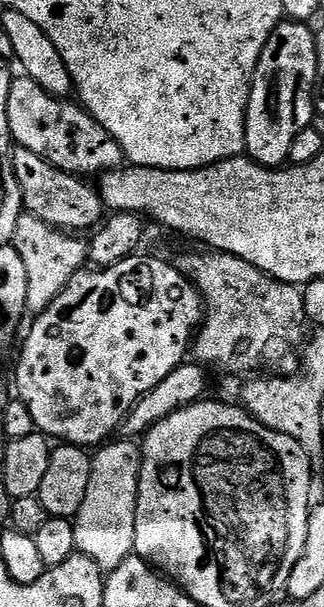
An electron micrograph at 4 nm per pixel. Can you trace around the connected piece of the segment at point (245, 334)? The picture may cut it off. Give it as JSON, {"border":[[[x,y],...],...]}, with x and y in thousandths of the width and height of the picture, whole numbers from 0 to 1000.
{"border":[[[627,418],[639,420],[565,420],[546,428],[552,448],[608,474],[633,501],[633,535],[605,545],[583,573],[599,596],[639,608],[667,603],[701,614],[769,618],[796,613],[787,611],[793,608],[809,610],[824,595],[867,588],[892,570],[944,557],[951,530],[941,496],[932,478],[914,468],[846,460],[840,453],[821,453],[815,446],[769,437],[769,430],[728,420]]]}

